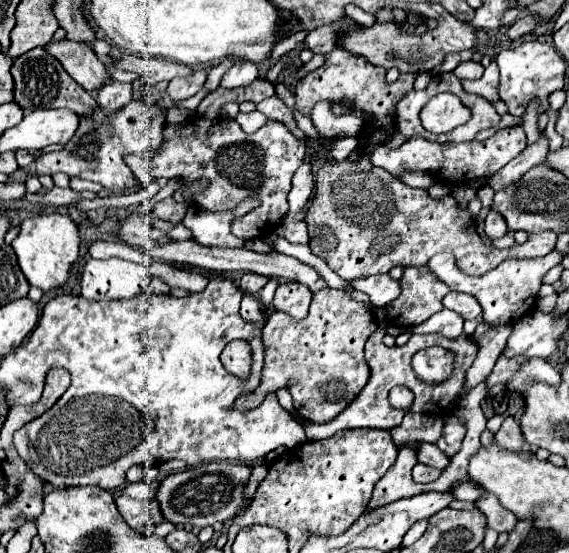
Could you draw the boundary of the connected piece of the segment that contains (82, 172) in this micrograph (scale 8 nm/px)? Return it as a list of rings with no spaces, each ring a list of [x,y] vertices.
[[[130,100],[124,108],[106,116],[102,108],[94,108],[94,116],[80,116],[80,126],[74,138],[58,152],[42,154],[40,160],[32,162],[28,174],[56,174],[64,172],[68,176],[86,178],[100,182],[110,192],[126,192],[134,186],[134,174],[126,164],[128,154],[138,154],[146,148],[156,148],[162,142],[162,132],[166,128],[166,118],[158,104],[146,106],[142,100]]]

